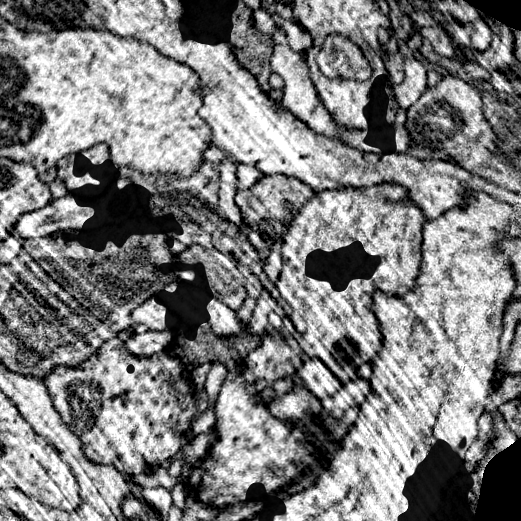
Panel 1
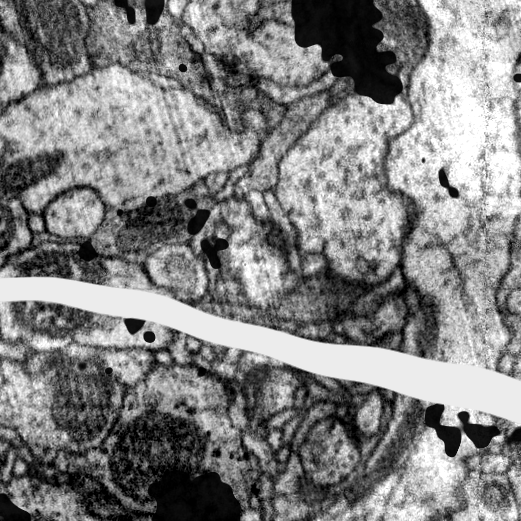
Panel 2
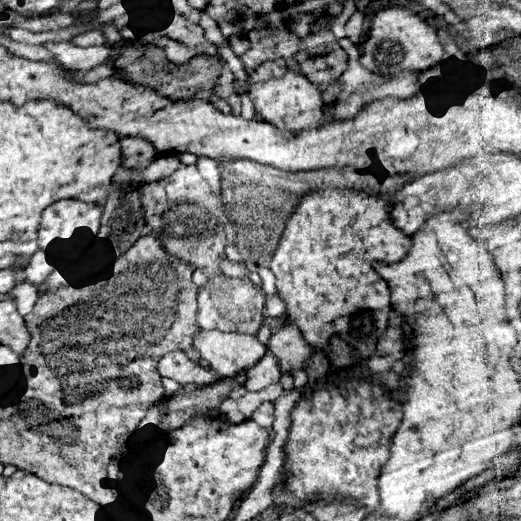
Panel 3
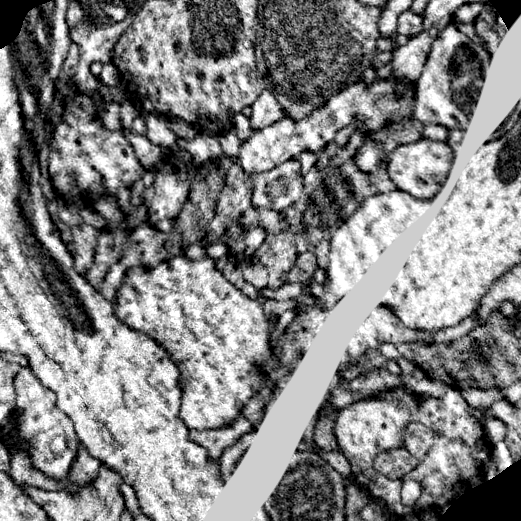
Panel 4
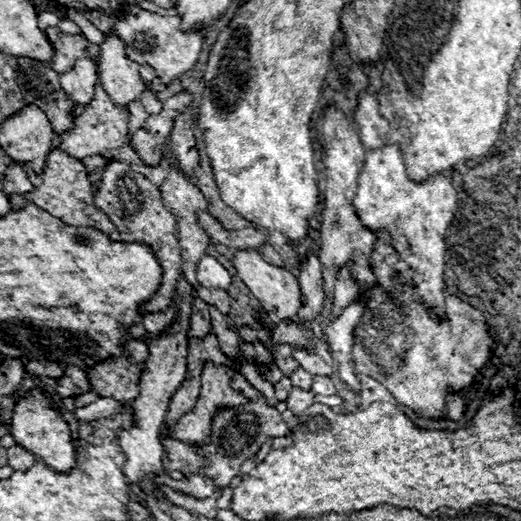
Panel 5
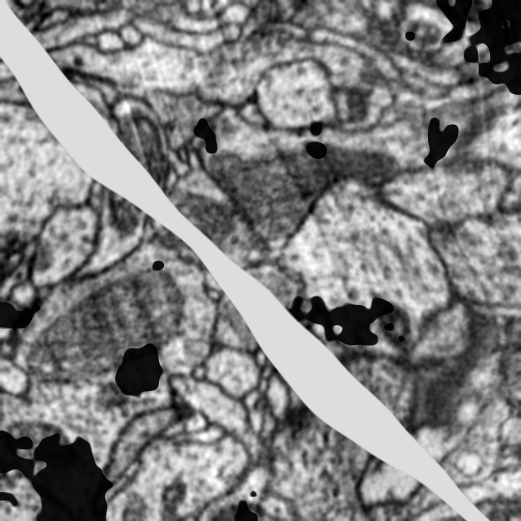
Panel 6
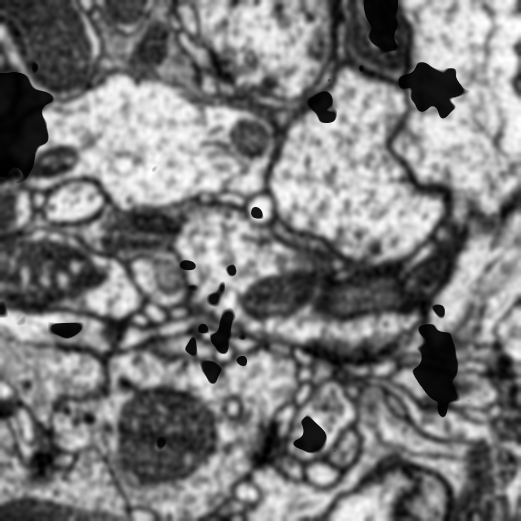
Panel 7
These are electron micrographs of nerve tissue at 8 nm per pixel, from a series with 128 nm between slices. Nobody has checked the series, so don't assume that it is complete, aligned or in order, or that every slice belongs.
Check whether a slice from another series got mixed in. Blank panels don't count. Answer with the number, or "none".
5

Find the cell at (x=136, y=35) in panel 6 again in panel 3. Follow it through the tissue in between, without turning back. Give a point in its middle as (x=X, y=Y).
(x=94, y=38)

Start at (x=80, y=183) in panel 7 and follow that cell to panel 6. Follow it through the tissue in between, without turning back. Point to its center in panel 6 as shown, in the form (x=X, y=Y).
(x=66, y=243)

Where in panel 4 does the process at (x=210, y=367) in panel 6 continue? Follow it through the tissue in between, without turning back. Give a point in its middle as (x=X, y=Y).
(x=370, y=107)

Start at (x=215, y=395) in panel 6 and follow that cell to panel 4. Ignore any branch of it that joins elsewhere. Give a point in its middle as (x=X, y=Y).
(x=266, y=109)

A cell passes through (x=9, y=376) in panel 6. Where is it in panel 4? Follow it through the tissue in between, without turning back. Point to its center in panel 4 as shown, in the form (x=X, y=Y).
(x=457, y=85)

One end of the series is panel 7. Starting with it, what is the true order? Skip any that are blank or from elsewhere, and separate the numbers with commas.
7, 2, 4, 1, 3, 6

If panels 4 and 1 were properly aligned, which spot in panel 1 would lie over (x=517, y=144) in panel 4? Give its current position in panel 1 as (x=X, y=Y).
(x=26, y=124)

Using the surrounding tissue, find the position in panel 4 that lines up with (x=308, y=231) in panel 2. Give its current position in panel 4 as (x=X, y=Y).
(x=211, y=300)

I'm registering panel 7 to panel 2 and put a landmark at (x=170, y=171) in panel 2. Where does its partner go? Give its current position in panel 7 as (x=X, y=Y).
(x=166, y=181)

